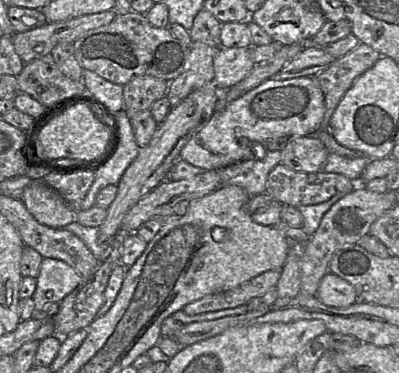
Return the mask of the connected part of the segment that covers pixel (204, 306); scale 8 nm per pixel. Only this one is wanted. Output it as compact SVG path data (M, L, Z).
M269 270L244 282L240 286L222 292L209 294L184 306L188 315L219 311L247 305L253 298L261 296L274 288L281 276L281 270Z

